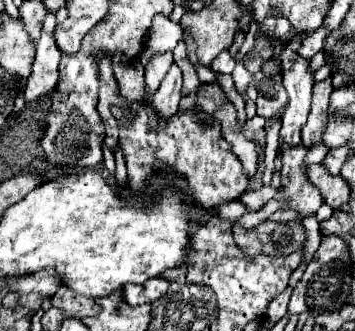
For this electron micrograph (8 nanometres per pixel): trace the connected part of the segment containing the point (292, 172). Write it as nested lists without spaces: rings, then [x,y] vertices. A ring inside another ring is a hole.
[[[284,144],[281,153],[282,188],[274,197],[275,200],[283,202],[284,210],[299,211],[297,219],[300,221],[322,206],[320,190],[316,190],[316,186],[309,182],[306,175],[306,164],[304,164],[306,154],[308,148],[304,144],[296,144],[296,146]]]

